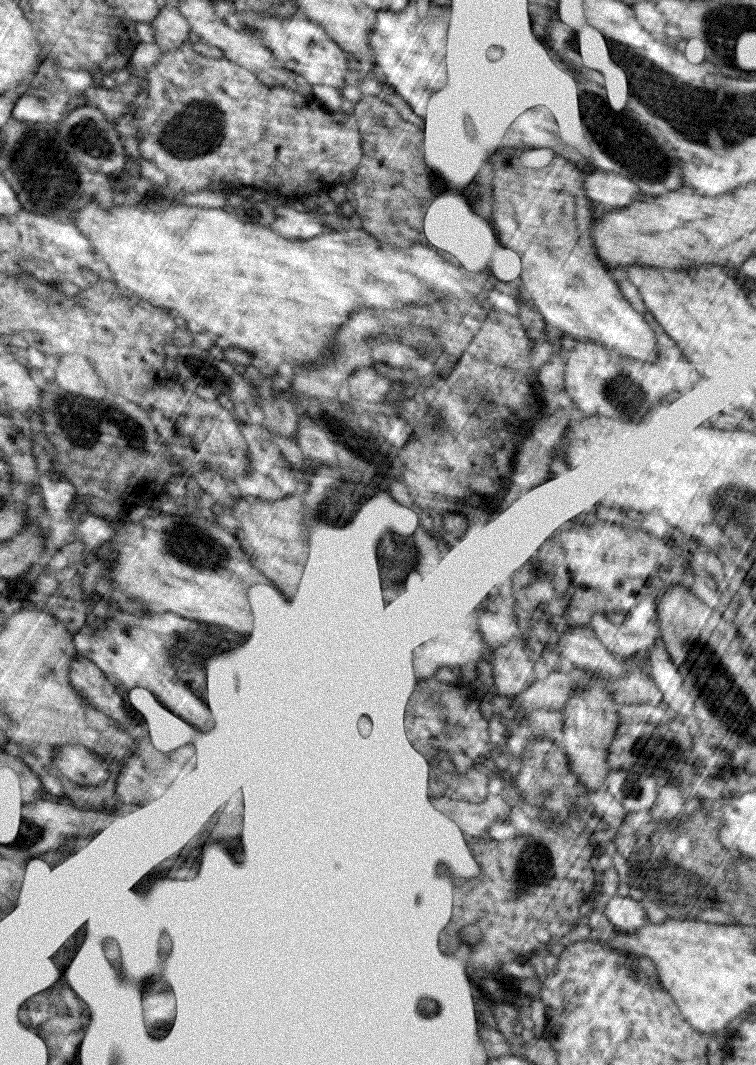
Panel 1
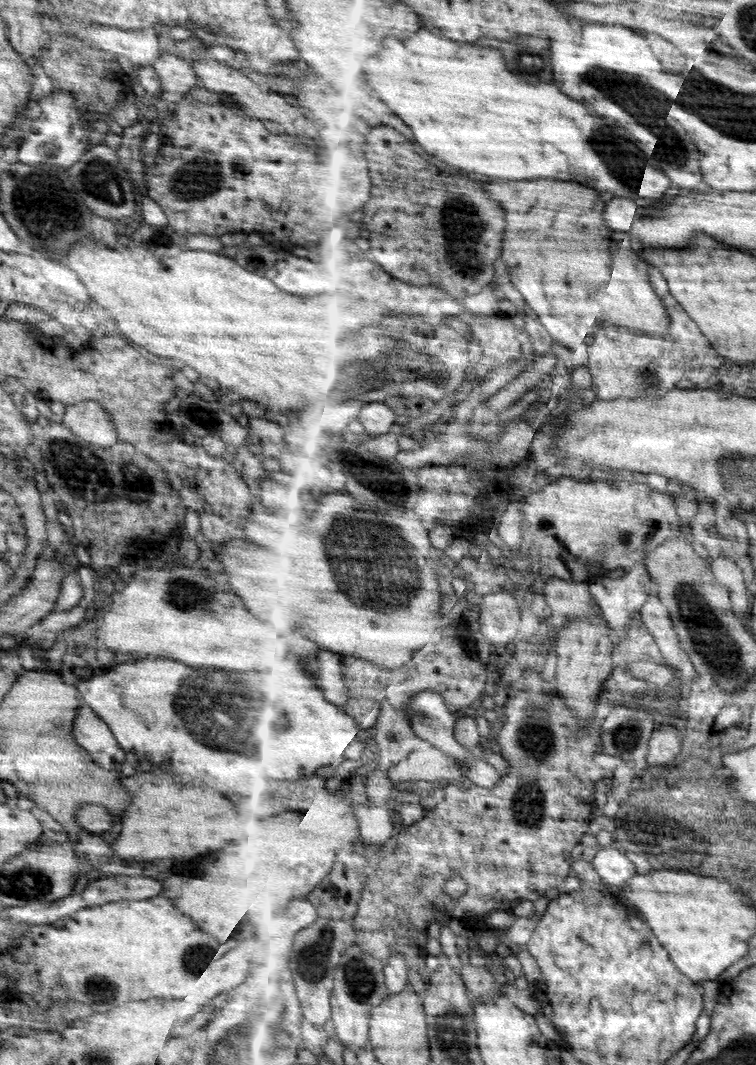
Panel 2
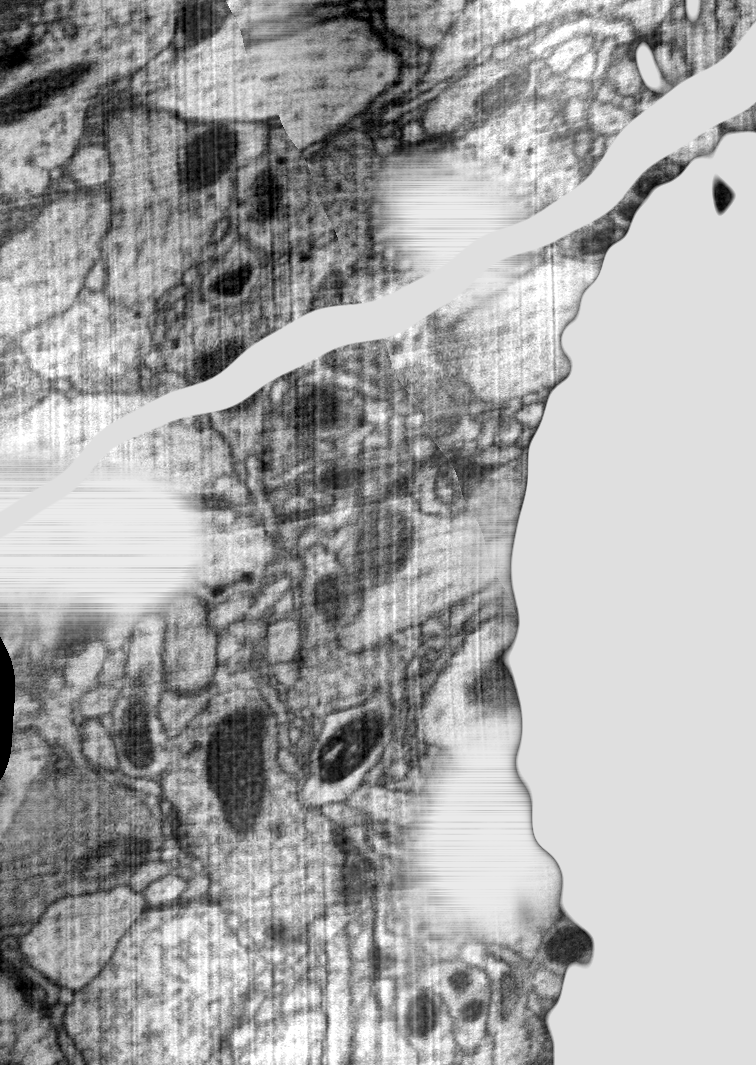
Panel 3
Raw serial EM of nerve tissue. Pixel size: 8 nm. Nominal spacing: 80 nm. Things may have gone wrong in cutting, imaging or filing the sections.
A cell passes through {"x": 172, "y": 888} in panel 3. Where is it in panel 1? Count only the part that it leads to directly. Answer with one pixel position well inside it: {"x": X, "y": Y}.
{"x": 625, "y": 913}

